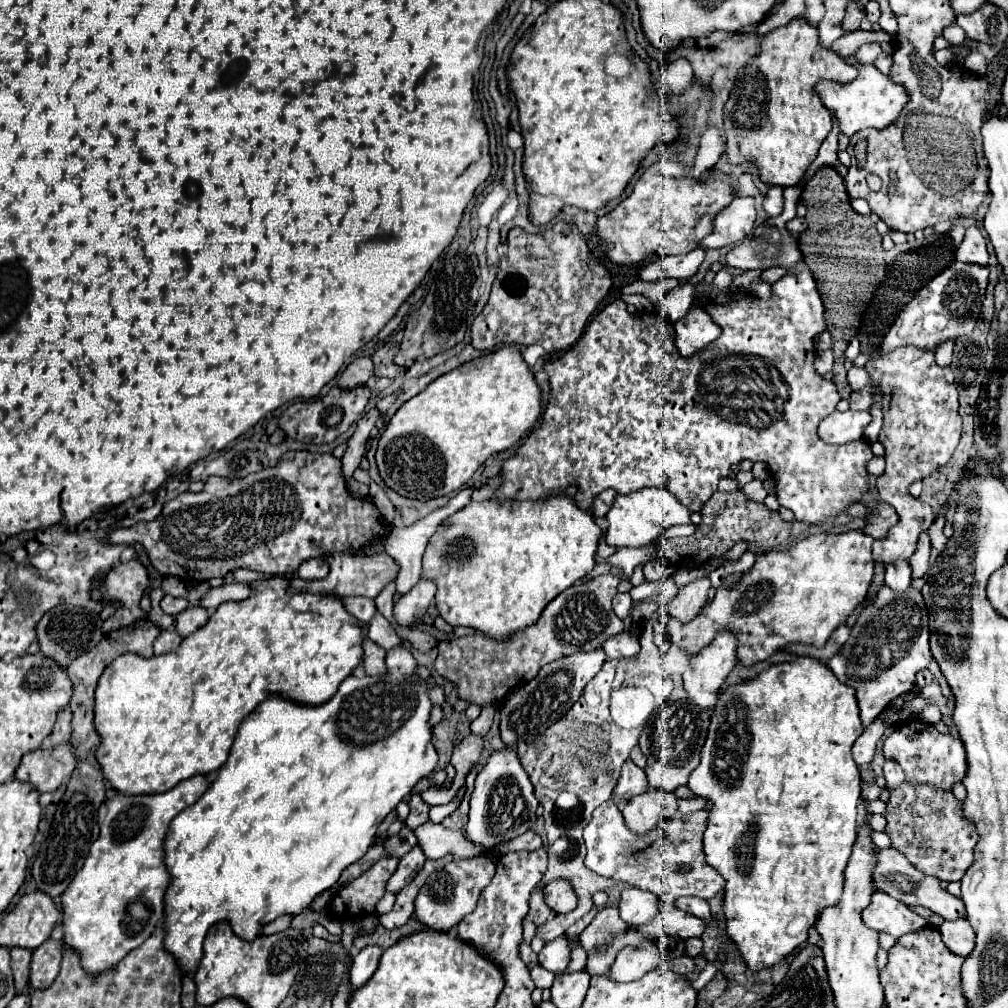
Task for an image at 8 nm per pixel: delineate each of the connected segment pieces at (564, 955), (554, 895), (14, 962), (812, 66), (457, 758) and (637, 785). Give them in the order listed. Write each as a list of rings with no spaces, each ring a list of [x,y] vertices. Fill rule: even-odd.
[[[561,936],[555,942],[549,942],[547,946],[543,946],[543,950],[539,952],[539,964],[553,972],[553,974],[563,974],[567,964],[569,964],[569,946],[567,946],[567,938]]]
[[[563,878],[549,882],[543,888],[543,896],[545,904],[555,912],[571,912],[577,906],[575,892],[571,890],[571,886],[567,886],[567,882],[563,882]]]
[[[11,948],[11,968],[15,972],[15,988],[23,990],[29,982],[29,974],[31,974],[31,954],[33,950],[27,948]]]
[[[795,18],[795,20],[791,20],[787,26],[775,28],[773,32],[769,32],[769,34],[763,38],[763,42],[761,42],[761,52],[759,52],[759,56],[755,56],[753,66],[763,74],[763,76],[757,76],[757,78],[759,78],[759,80],[763,78],[761,84],[763,84],[763,90],[767,90],[767,92],[745,92],[745,90],[743,90],[743,92],[731,92],[729,102],[727,102],[727,106],[725,106],[725,146],[727,146],[725,154],[727,154],[727,160],[729,160],[731,164],[741,164],[741,162],[751,160],[753,164],[759,166],[759,176],[761,176],[763,182],[769,182],[769,184],[773,184],[773,186],[795,186],[795,184],[799,184],[799,180],[803,178],[803,174],[805,174],[805,170],[809,168],[809,164],[817,158],[817,152],[819,152],[823,140],[827,138],[827,134],[829,134],[831,128],[833,128],[829,110],[823,106],[823,102],[819,102],[819,94],[815,94],[815,86],[817,86],[821,80],[833,80],[833,82],[839,82],[839,84],[847,84],[847,82],[851,82],[851,80],[857,76],[857,68],[851,66],[851,64],[847,64],[847,62],[845,62],[837,52],[833,52],[831,48],[819,46],[819,30],[817,30],[817,26],[811,26],[805,18]]]
[[[471,734],[467,736],[467,740],[461,742],[461,746],[457,750],[453,750],[453,758],[451,758],[451,764],[455,766],[457,774],[455,774],[455,780],[453,780],[453,788],[461,788],[465,786],[465,778],[469,774],[469,770],[479,762],[481,758],[481,752],[483,752],[483,742],[485,742],[485,736],[477,736],[477,734]]]
[[[627,760],[623,764],[623,770],[621,770],[621,778],[615,786],[615,794],[623,796],[623,798],[631,798],[635,794],[641,794],[645,792],[649,786],[647,786],[647,774],[643,768],[639,768],[633,760]]]

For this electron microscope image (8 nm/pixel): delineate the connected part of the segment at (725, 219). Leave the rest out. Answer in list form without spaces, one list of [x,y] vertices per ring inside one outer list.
[[[735,198],[725,210],[721,210],[713,220],[713,232],[703,238],[703,248],[721,248],[741,242],[743,238],[751,236],[755,226],[757,210],[755,198]]]

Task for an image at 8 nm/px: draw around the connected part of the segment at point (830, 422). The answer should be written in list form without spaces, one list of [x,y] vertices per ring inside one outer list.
[[[835,410],[833,414],[829,414],[827,418],[821,420],[819,436],[821,436],[821,440],[825,440],[829,444],[853,442],[853,440],[863,438],[863,430],[869,422],[871,422],[869,412],[855,412],[855,410],[839,412],[839,410]]]

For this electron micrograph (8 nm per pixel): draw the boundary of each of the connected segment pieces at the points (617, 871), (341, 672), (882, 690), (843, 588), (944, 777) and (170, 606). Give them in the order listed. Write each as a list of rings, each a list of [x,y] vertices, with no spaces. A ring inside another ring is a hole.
[[[609,800],[593,812],[593,818],[583,832],[585,846],[587,846],[587,858],[585,858],[587,868],[591,868],[593,872],[601,876],[615,878],[619,882],[653,892],[659,900],[659,916],[647,926],[639,926],[639,928],[631,926],[627,934],[623,934],[621,938],[615,938],[615,942],[605,952],[587,954],[585,970],[589,974],[605,974],[611,968],[621,948],[629,944],[635,946],[645,936],[655,936],[659,942],[665,942],[669,936],[679,936],[681,940],[687,940],[691,936],[703,934],[705,922],[701,922],[693,914],[679,910],[675,906],[675,900],[681,896],[697,896],[703,900],[711,900],[713,896],[723,892],[723,884],[725,884],[723,876],[711,866],[707,866],[705,854],[703,854],[703,832],[707,826],[707,818],[709,818],[709,810],[697,810],[689,814],[683,814],[677,810],[675,818],[667,818],[663,826],[657,826],[655,830],[649,830],[647,834],[635,834],[627,830],[627,824],[623,822],[623,814],[615,802]],[[679,864],[687,864],[691,872],[677,874],[675,870]]]
[[[279,574],[269,580],[253,580],[249,582],[249,586],[251,586],[249,598],[245,598],[243,602],[221,604],[215,610],[215,614],[209,616],[209,622],[203,628],[183,638],[183,642],[179,644],[175,652],[153,656],[153,658],[141,658],[137,654],[123,654],[121,658],[115,658],[107,666],[95,690],[95,728],[101,734],[101,746],[97,750],[97,760],[103,766],[105,780],[109,782],[111,788],[121,790],[123,794],[157,794],[157,792],[171,790],[177,782],[191,778],[195,774],[211,774],[219,770],[223,762],[227,760],[231,746],[235,742],[237,728],[241,726],[243,718],[247,718],[271,692],[283,692],[289,698],[299,698],[301,704],[323,704],[337,692],[339,684],[361,664],[363,628],[361,628],[361,622],[353,614],[347,614],[347,608],[343,606],[343,600],[339,596],[333,596],[333,594],[319,596],[311,592],[297,592],[291,588],[291,578],[279,576]]]
[[[883,586],[875,602],[861,610],[861,616],[851,628],[849,642],[843,644],[839,654],[835,654],[827,666],[843,684],[857,690],[861,720],[863,726],[869,726],[879,714],[885,712],[891,700],[915,688],[917,672],[927,668],[931,660],[929,616],[921,592],[909,588],[907,592],[895,596],[895,592]]]
[[[861,530],[841,534],[823,532],[807,536],[787,550],[763,552],[757,556],[749,574],[741,578],[739,588],[721,586],[713,602],[705,606],[693,622],[681,624],[669,616],[669,638],[681,650],[695,654],[713,640],[717,630],[729,628],[737,632],[737,652],[745,666],[769,658],[787,642],[821,648],[867,598],[873,578],[873,542],[875,538]]]
[[[913,718],[895,726],[883,742],[883,752],[885,758],[895,758],[901,764],[909,786],[927,784],[935,790],[951,792],[953,786],[967,776],[967,754],[963,750],[963,742],[959,738],[941,734],[937,728],[921,718]]]
[[[167,594],[161,600],[161,608],[163,608],[163,612],[167,612],[171,616],[177,616],[179,612],[183,612],[187,608],[187,600],[185,598],[173,598],[173,596]]]

